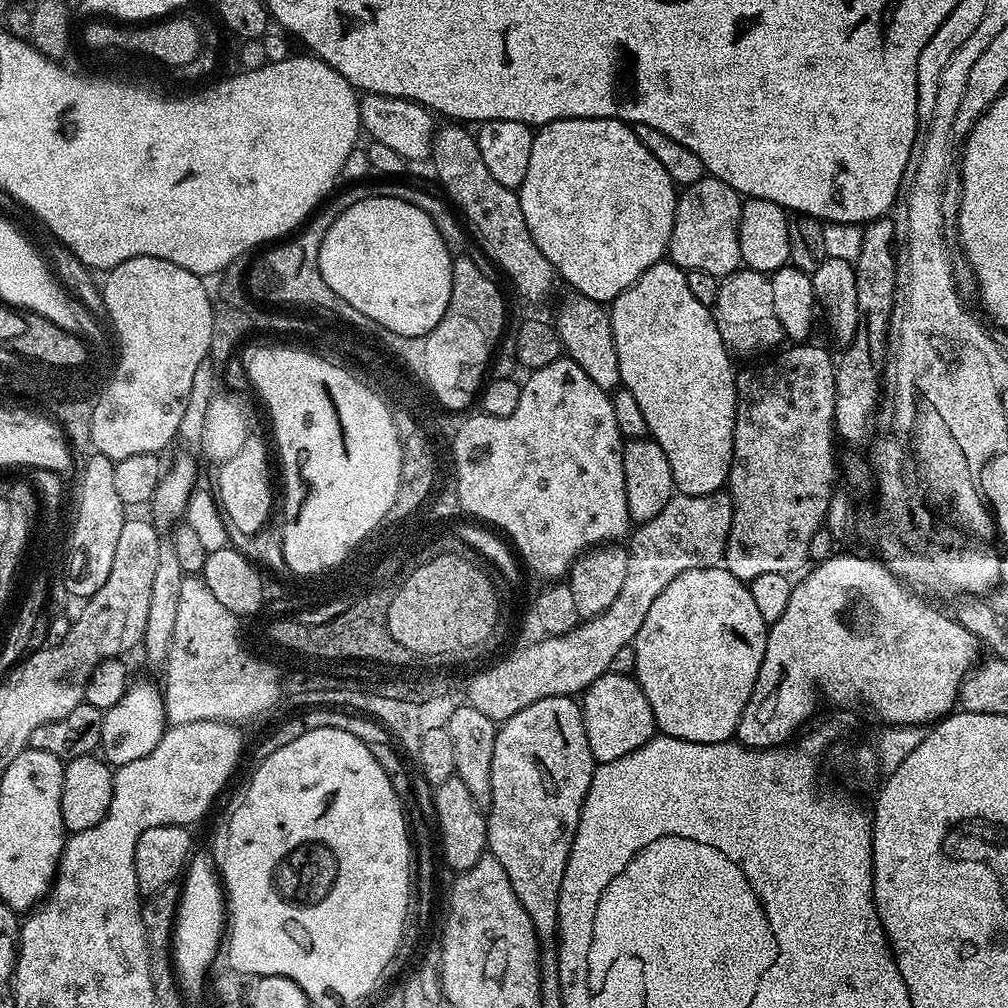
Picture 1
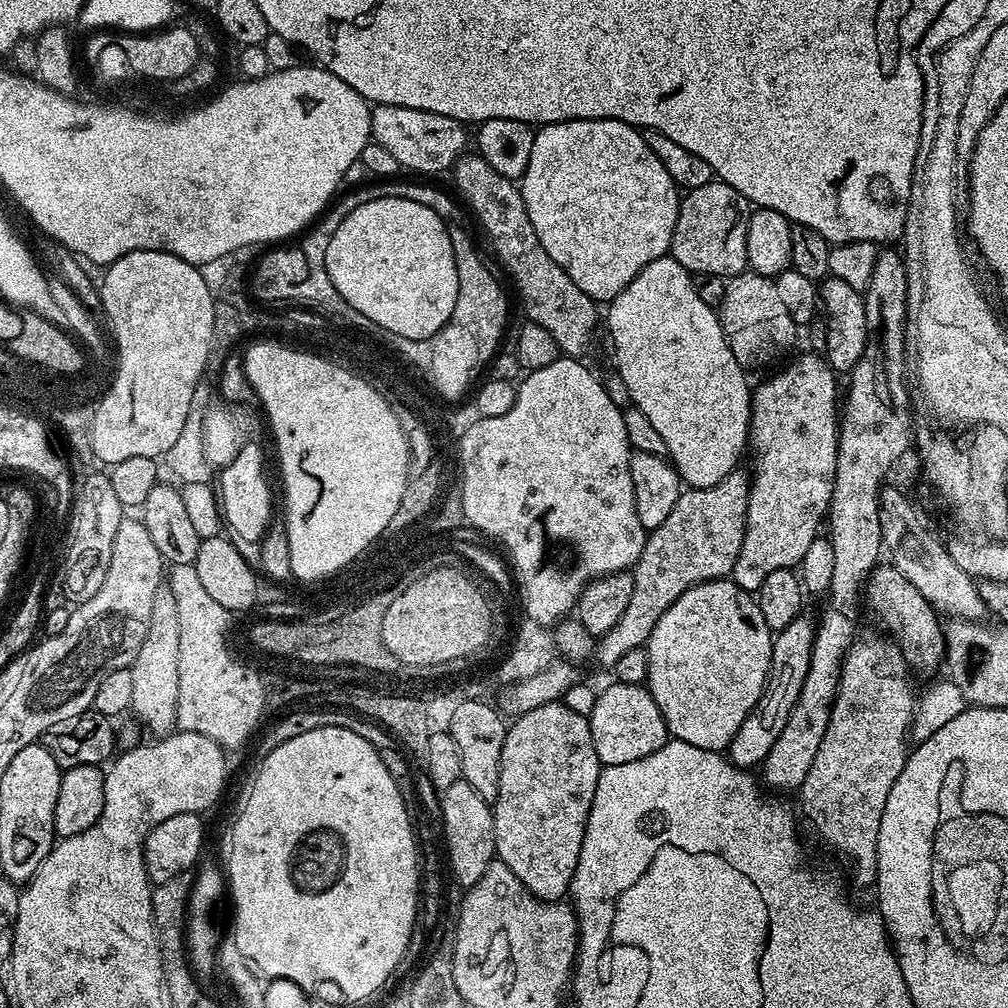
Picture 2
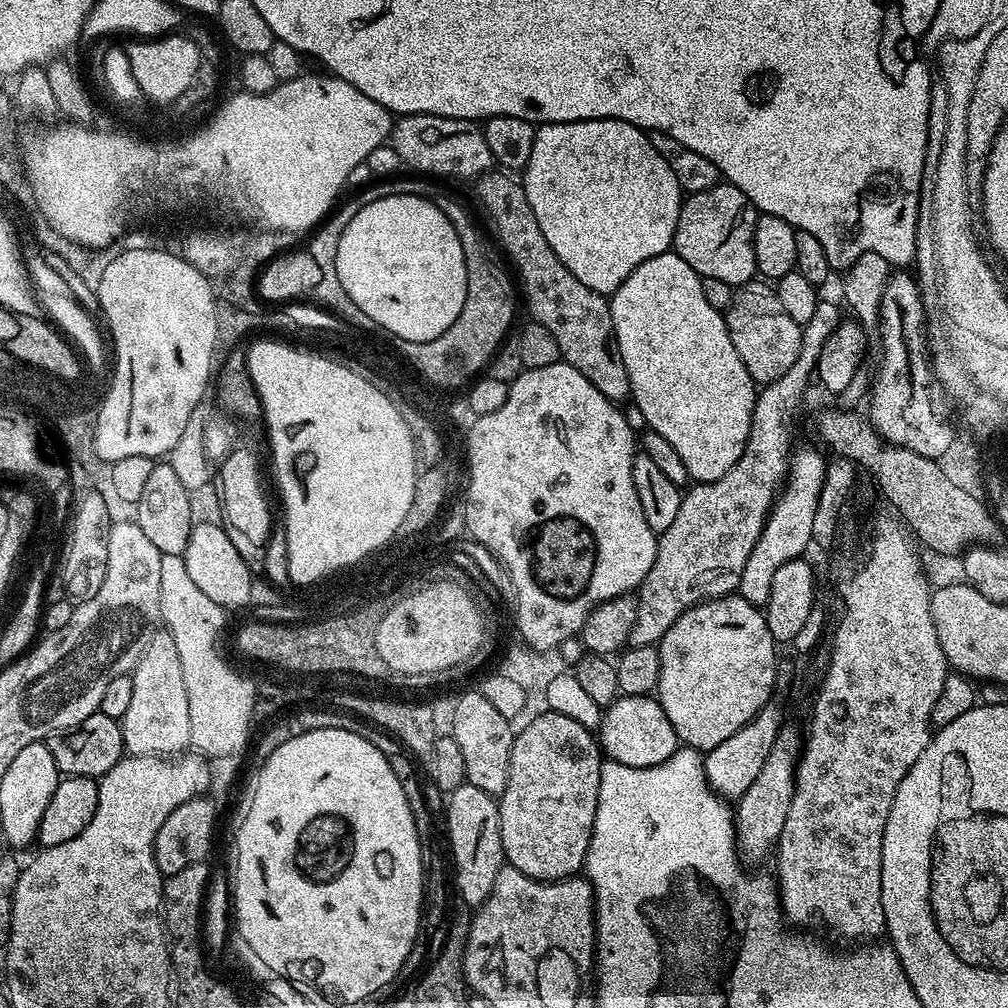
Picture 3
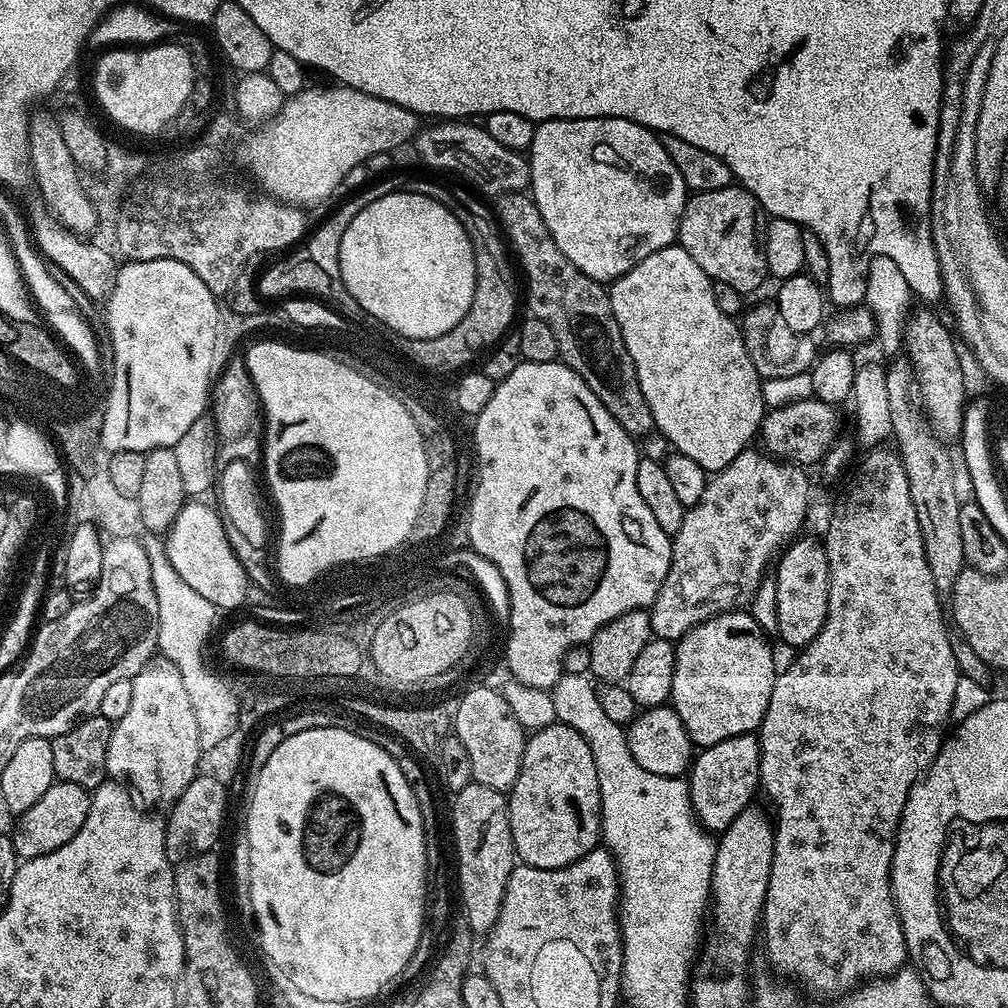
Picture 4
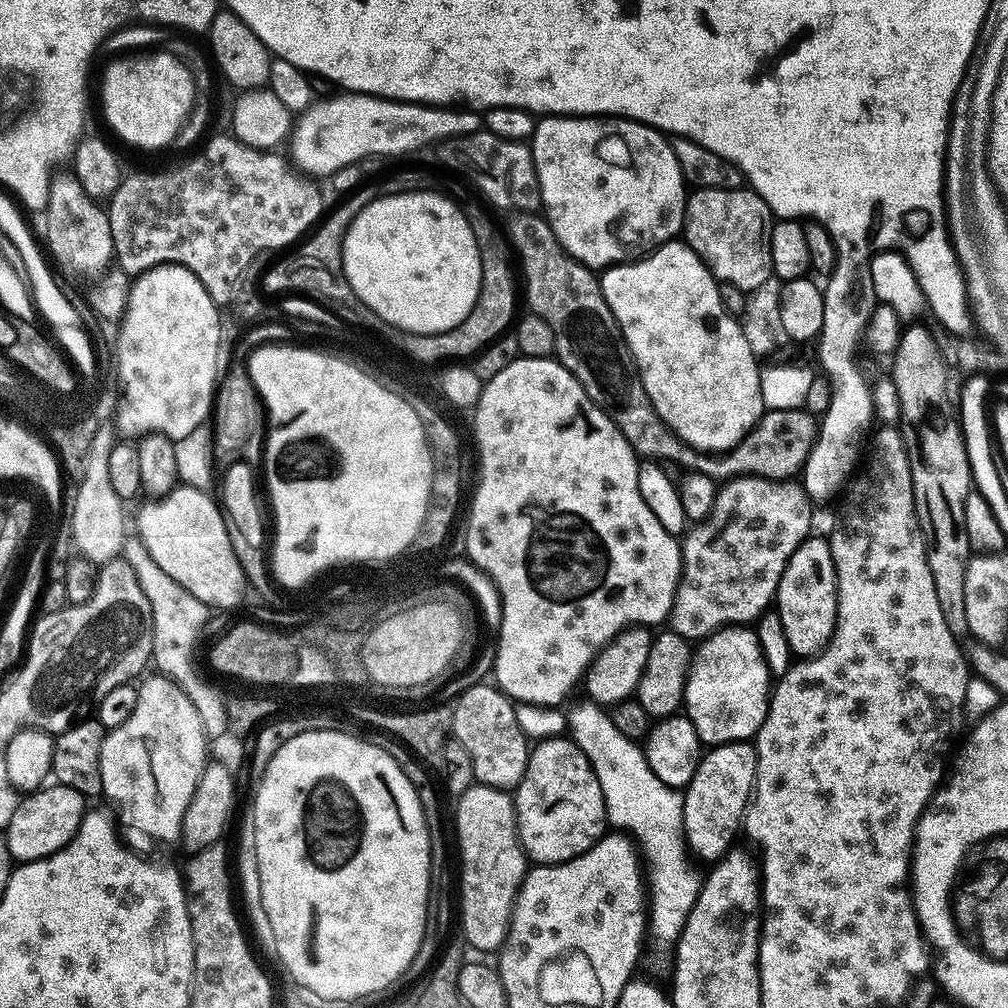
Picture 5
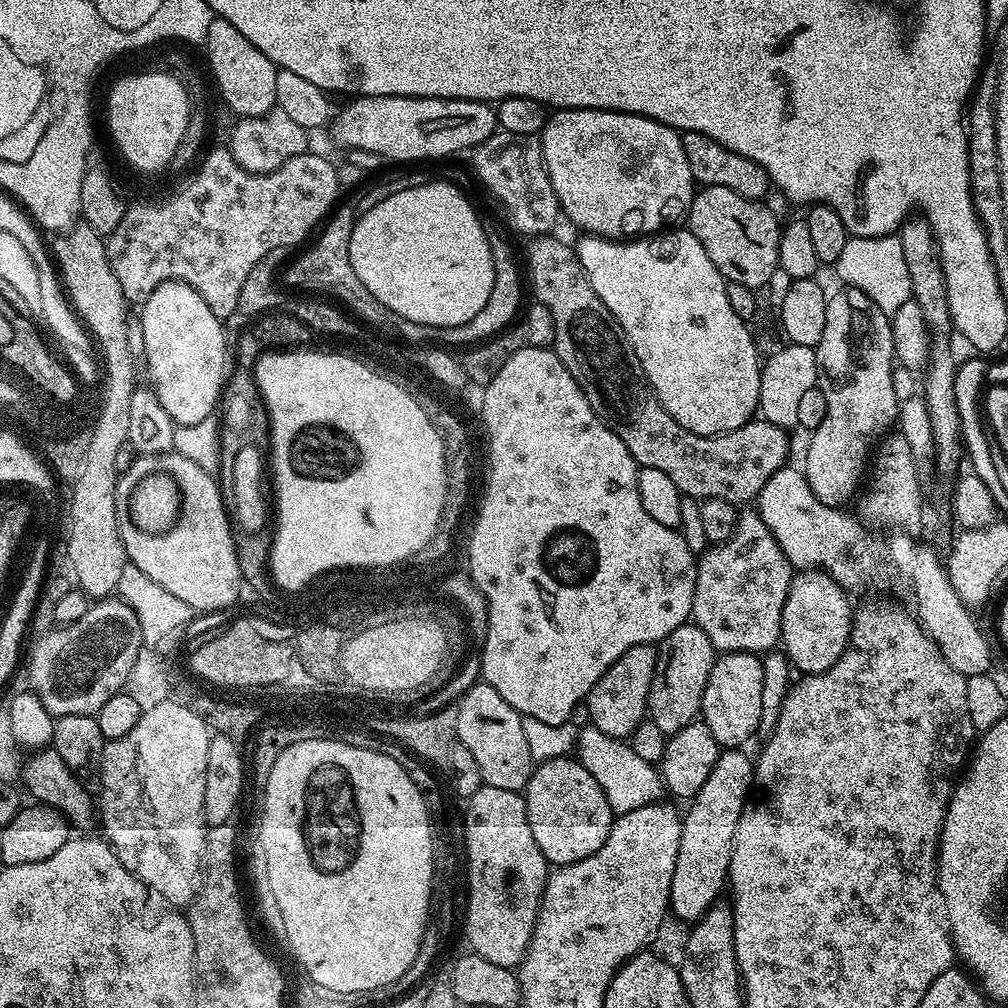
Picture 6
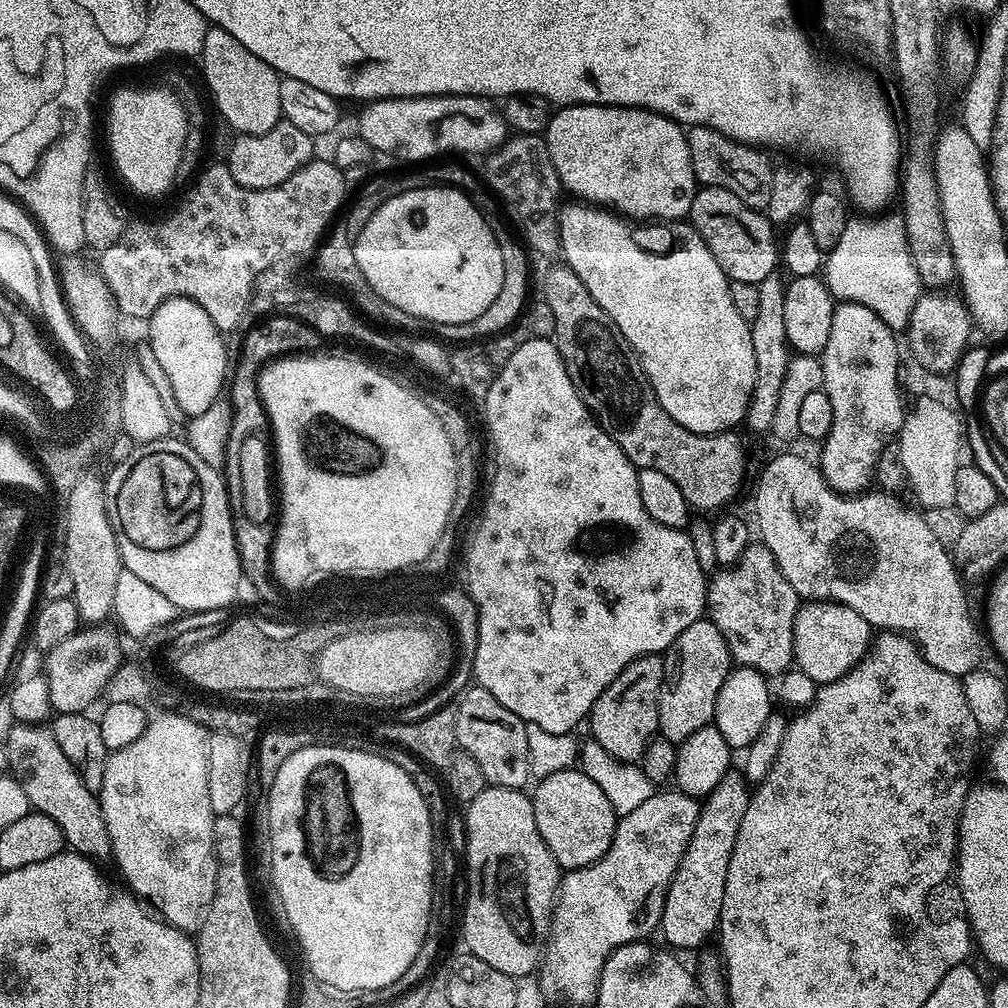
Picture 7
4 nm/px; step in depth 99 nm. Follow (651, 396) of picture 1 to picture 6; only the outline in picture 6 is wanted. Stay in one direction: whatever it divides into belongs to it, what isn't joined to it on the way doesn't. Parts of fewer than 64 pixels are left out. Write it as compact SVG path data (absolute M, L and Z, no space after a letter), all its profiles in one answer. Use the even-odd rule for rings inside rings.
M664 230L651 238L632 238L627 242L617 242L603 238L593 238L584 234L580 241L574 244L576 257L580 259L580 265L584 267L584 273L588 275L590 286L602 298L602 302L614 314L614 318L620 323L620 328L624 332L624 339L627 340L629 348L634 350L642 370L646 374L648 384L656 391L656 396L662 402L662 406L671 416L682 426L686 426L690 431L697 432L703 436L721 436L724 432L738 430L749 420L757 415L760 407L760 375L762 369L762 357L756 353L756 344L752 341L752 332L749 325L738 314L734 314L734 309L730 306L730 301L726 299L726 281L721 276L719 270L710 262L706 250L702 250L702 242L694 238L694 234L687 230L672 232L676 230Z

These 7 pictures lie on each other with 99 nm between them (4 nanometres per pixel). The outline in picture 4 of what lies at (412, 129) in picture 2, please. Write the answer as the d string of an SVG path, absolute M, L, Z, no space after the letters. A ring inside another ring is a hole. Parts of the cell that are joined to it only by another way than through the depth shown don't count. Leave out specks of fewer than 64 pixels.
M432 122L429 128L421 127L414 137L416 152L424 164L441 168L444 172L457 172L465 176L476 188L489 192L492 198L503 192L522 192L529 187L528 156L502 146L490 138L487 127L476 122Z

